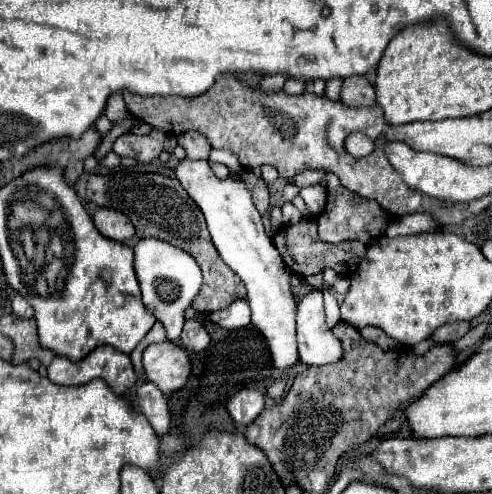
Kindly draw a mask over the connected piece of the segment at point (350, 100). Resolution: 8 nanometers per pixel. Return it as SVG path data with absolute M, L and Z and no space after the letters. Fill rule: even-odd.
M352 75L344 79L340 99L346 105L372 105L376 101L376 91L364 75Z

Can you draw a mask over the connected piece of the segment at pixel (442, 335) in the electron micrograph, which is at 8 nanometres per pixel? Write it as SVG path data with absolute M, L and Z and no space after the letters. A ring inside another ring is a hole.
M448 323L444 327L438 327L430 339L434 343L454 343L458 339L462 339L466 335L466 331L470 329L470 323Z

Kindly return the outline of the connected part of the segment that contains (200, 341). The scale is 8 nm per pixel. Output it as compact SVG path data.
M186 319L184 323L184 329L182 329L182 335L180 335L180 343L188 349L188 351L194 351L194 353L200 353L208 347L210 343L210 335L208 331L204 329L204 325L196 319Z

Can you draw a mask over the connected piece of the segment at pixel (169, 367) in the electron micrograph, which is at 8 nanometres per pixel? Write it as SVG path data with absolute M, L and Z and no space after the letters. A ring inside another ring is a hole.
M172 341L152 343L144 349L146 377L156 383L166 395L182 389L190 377L190 355L186 349Z

